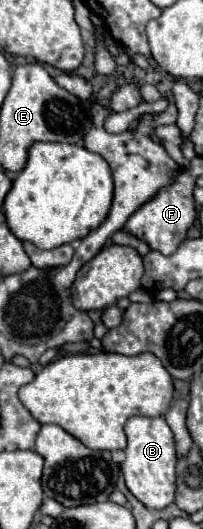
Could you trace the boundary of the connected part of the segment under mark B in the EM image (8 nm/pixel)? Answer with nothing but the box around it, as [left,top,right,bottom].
[122,416,176,510]

